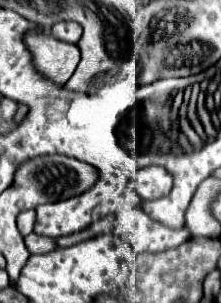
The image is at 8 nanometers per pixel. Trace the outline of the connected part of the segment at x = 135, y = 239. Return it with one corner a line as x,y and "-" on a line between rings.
134,208
134,230
128,232
128,242
136,254
164,252
170,248
178,248
188,238
190,238
188,226
182,226
180,230
172,230
152,220
148,214
142,212
142,208

